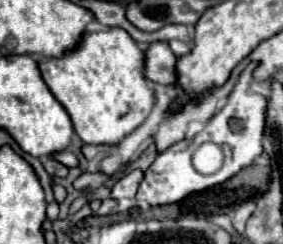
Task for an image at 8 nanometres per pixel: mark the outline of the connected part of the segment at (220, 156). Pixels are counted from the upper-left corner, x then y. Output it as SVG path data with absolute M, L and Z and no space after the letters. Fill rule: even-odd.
M243 76L235 90L229 94L225 108L211 118L211 122L193 138L175 142L165 152L161 152L155 162L145 170L145 178L139 186L137 198L145 200L151 206L163 206L183 200L189 194L219 186L231 176L251 166L257 156L263 152L263 132L267 116L267 98L261 94L249 94L251 76ZM209 142L201 152L193 156L195 148ZM221 147L221 148L217 148ZM191 156L193 156L191 164Z

